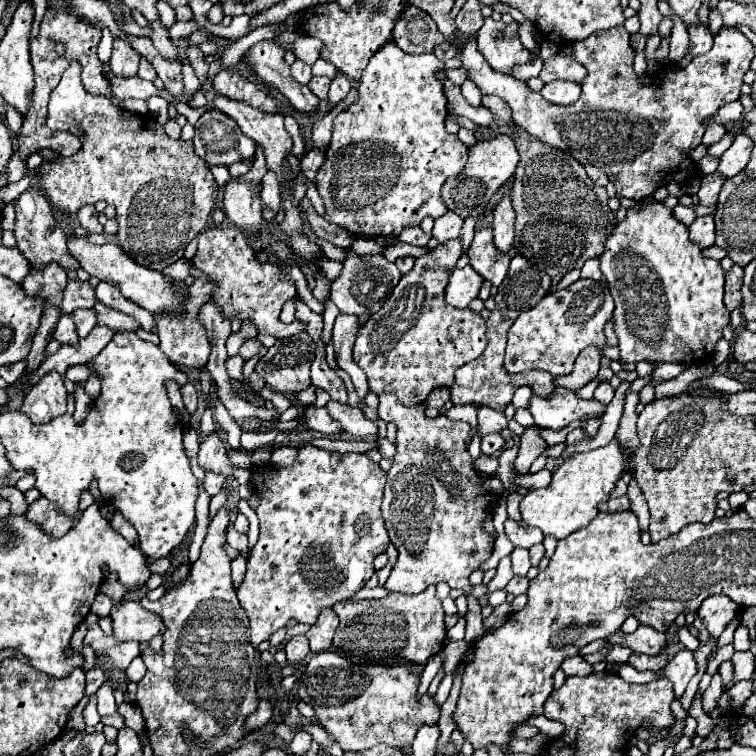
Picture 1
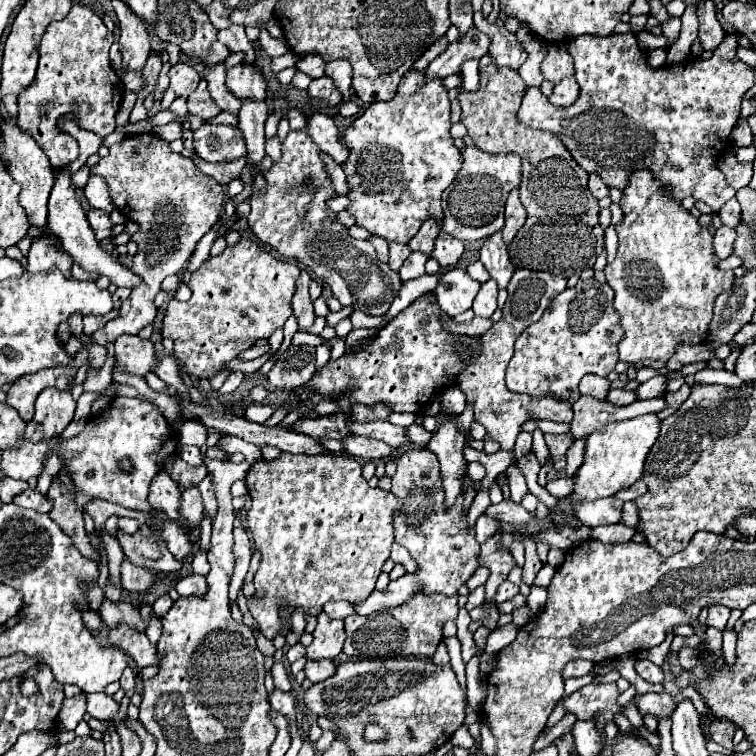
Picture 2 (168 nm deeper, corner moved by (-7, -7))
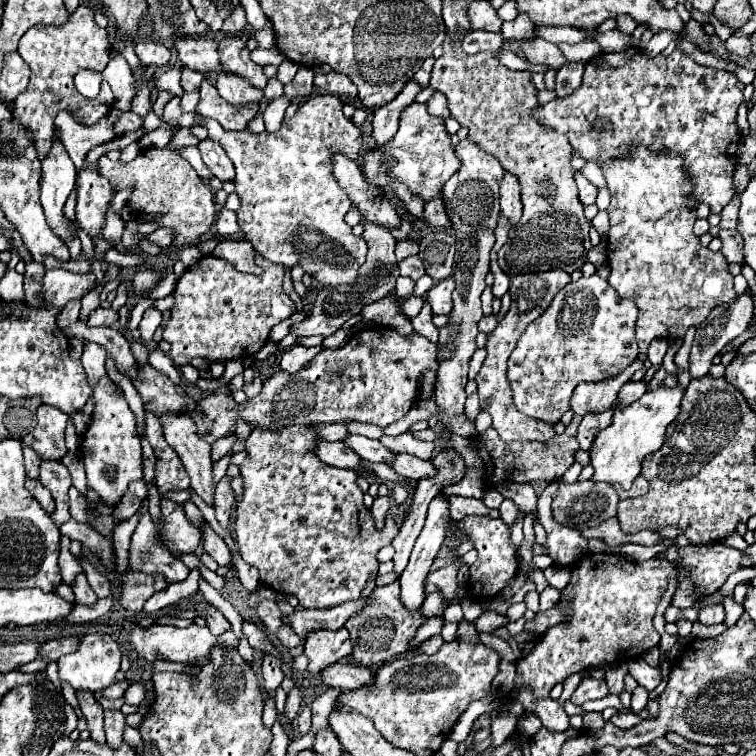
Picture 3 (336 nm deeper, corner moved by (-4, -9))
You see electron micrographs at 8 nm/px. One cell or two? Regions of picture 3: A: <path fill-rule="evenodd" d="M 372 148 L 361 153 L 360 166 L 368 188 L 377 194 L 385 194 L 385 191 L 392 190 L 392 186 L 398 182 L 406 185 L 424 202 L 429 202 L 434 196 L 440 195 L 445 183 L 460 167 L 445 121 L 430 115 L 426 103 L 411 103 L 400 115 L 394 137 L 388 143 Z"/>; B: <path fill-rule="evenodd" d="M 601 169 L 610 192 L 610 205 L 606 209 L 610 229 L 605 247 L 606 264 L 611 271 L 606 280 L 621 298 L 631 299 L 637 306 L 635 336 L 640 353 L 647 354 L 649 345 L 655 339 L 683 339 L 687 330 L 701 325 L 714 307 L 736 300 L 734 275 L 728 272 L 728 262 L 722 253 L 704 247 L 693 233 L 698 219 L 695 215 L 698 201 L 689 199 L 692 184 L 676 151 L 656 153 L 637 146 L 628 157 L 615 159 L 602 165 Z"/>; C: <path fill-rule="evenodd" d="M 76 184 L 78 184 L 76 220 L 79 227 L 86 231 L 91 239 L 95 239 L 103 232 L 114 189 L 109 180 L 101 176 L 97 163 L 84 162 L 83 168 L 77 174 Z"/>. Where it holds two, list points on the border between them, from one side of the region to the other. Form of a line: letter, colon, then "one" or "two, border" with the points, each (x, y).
A: one
B: one
C: one

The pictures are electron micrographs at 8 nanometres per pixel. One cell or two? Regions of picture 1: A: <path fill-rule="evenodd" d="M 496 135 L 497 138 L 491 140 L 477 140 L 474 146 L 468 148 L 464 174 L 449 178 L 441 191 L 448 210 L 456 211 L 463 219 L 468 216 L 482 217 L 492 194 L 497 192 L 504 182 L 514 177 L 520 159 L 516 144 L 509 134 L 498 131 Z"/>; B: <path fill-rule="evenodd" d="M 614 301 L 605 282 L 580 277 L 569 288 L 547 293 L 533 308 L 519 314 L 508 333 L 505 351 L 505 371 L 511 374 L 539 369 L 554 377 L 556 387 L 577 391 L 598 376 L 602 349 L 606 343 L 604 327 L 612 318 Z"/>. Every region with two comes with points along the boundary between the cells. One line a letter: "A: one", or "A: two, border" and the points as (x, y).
A: one
B: two, border (601, 349), (594, 344), (586, 346), (576, 356), (572, 369), (567, 374), (554, 377)

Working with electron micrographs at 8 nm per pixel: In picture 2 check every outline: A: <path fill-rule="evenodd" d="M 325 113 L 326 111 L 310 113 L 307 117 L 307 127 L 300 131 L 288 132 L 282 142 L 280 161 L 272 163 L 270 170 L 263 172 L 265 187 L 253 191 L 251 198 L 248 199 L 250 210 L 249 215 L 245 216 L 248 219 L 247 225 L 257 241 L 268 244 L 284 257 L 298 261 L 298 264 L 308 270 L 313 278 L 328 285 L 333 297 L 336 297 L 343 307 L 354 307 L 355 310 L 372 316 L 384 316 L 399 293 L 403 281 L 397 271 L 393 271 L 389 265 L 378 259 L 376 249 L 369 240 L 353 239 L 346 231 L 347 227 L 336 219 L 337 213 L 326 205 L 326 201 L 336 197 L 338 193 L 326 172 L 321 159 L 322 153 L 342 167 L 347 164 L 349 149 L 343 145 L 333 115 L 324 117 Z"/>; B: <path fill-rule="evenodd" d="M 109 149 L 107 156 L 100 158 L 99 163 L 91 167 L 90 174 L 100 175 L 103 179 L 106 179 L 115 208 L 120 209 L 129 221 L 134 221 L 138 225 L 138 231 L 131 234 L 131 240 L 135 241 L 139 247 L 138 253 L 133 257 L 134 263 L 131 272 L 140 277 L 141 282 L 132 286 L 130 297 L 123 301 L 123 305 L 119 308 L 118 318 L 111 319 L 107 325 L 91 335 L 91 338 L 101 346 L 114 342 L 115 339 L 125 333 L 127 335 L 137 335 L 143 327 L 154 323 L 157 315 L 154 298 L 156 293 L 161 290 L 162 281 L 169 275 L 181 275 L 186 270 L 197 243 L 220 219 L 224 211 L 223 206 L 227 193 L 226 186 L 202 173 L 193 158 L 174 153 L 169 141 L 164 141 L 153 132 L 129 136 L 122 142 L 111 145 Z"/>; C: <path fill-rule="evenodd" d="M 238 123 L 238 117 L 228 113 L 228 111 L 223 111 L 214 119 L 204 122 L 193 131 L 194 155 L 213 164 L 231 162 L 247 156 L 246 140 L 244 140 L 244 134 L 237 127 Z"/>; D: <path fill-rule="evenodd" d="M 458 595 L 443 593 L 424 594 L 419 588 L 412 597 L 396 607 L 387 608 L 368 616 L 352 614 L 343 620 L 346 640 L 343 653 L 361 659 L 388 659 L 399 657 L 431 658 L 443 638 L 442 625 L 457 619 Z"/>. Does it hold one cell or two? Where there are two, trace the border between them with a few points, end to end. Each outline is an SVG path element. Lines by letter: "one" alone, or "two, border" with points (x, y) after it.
A: two, border (307, 127), (311, 138), (323, 152)
B: one
C: two, border (207, 122), (234, 125), (236, 127)
D: one

